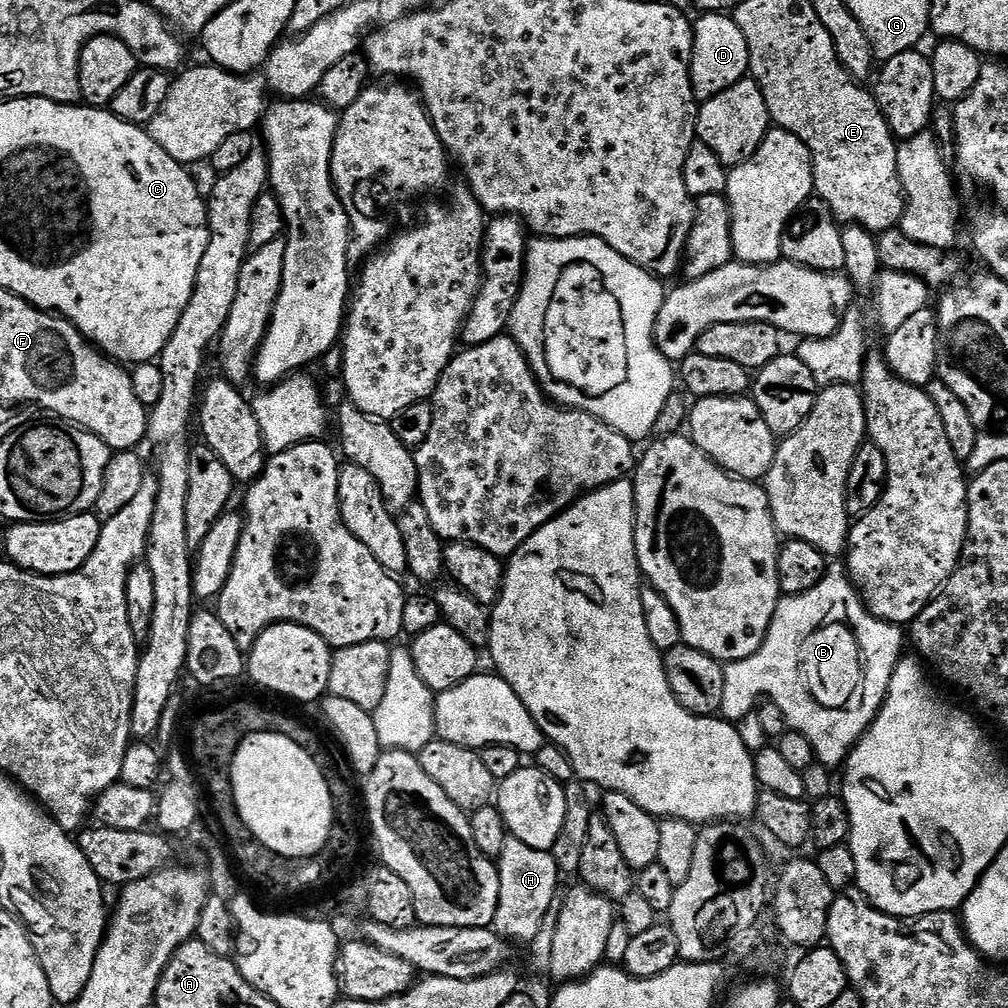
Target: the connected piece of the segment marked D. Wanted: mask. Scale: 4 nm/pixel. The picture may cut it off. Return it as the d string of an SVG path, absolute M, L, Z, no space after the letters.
M704 14L694 24L692 37L692 61L688 69L692 79L692 89L697 101L703 102L730 90L740 80L749 75L748 39L738 26L735 18L728 14Z

